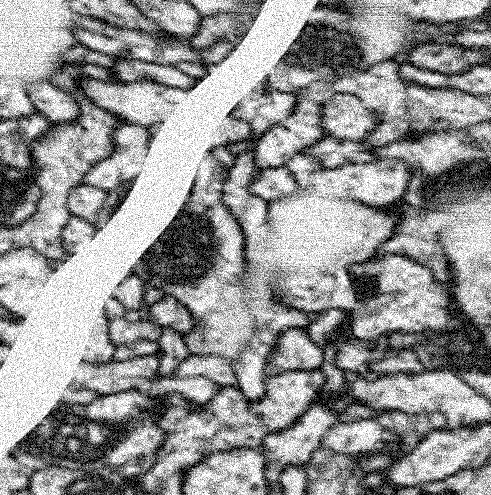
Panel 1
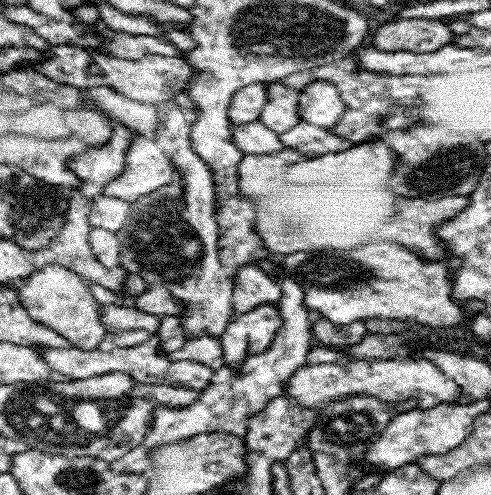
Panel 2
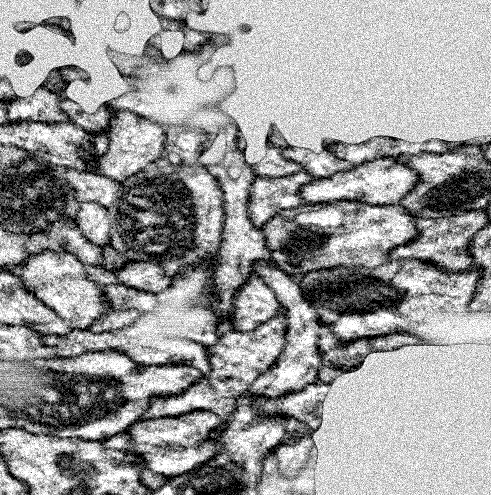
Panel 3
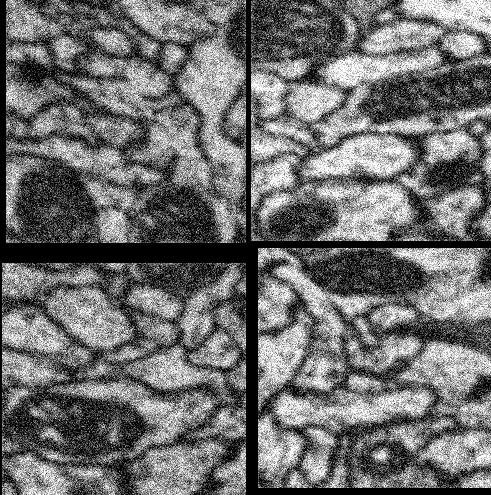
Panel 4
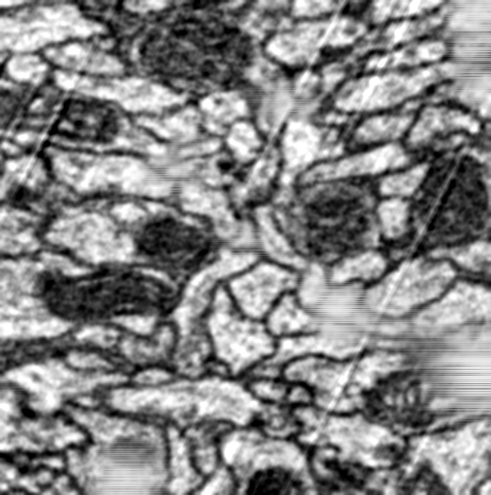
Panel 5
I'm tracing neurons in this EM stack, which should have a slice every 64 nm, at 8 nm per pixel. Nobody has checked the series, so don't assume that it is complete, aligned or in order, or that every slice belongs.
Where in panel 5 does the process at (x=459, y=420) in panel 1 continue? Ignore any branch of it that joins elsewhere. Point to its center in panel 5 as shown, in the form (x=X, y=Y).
(x=185, y=402)

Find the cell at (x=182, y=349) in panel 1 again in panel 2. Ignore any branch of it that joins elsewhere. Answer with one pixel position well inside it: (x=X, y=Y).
(x=172, y=339)

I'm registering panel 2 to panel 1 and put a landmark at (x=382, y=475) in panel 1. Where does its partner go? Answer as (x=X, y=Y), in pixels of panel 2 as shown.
(x=345, y=419)

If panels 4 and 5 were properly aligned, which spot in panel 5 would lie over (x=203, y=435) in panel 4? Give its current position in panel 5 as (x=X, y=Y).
(x=303, y=406)

